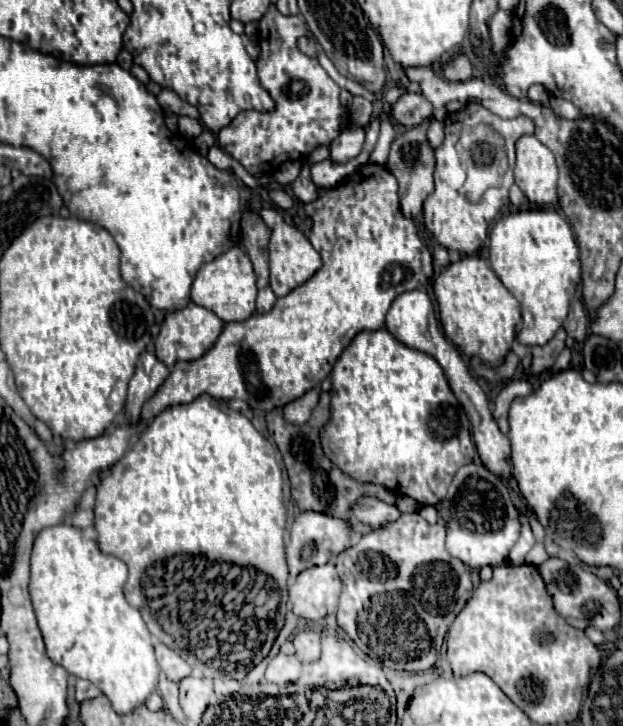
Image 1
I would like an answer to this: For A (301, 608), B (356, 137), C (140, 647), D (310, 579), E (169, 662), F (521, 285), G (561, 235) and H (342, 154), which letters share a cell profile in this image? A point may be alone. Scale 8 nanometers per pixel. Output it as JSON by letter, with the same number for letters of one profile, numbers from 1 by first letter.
{"A":1,"B":2,"C":3,"D":1,"E":4,"F":5,"G":5,"H":2}

